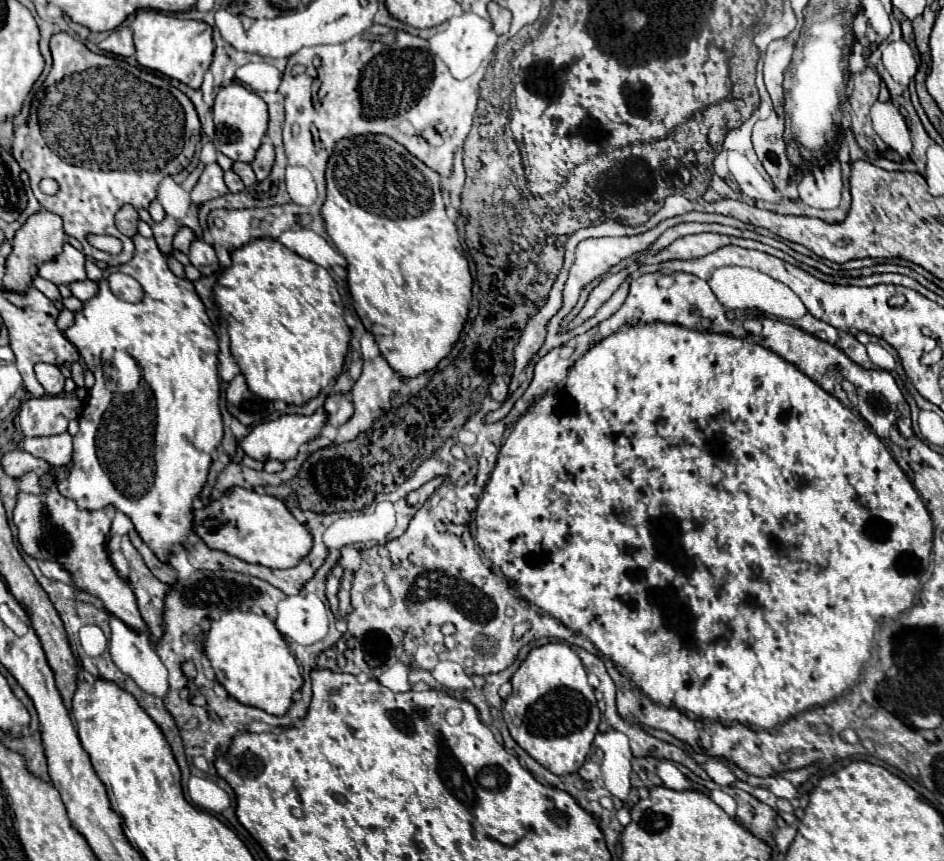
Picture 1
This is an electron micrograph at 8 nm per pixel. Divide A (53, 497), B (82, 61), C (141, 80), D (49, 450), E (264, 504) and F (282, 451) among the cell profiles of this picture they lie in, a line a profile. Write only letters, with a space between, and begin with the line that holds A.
A
B C
D
E
F

